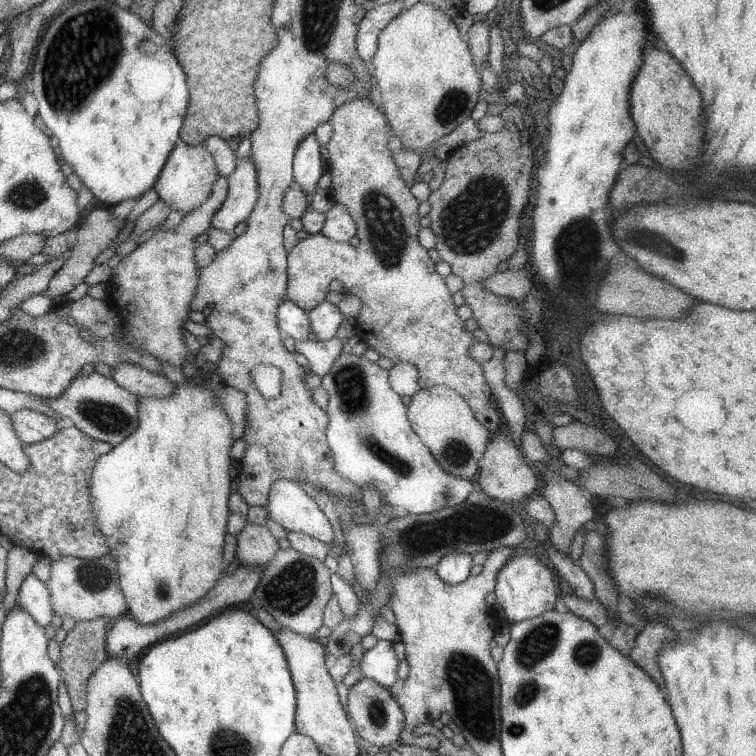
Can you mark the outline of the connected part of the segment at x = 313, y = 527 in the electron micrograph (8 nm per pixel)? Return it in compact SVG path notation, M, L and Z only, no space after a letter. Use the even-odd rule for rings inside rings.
M281 478L270 483L265 508L269 518L287 533L303 533L329 545L333 540L333 526L296 482Z

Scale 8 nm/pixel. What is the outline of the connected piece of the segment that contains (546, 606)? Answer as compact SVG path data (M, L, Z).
M515 554L497 572L494 586L494 602L505 614L505 623L519 622L554 610L555 584L549 568L529 554Z

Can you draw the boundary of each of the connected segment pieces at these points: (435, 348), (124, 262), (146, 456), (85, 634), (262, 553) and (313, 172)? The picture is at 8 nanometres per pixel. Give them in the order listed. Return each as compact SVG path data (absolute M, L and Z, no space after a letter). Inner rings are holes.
M368 96L348 100L333 110L327 120L331 125L331 136L325 144L329 158L326 171L330 176L329 191L337 203L347 208L353 218L359 239L357 246L339 241L329 240L321 233L307 235L293 246L286 254L287 278L285 300L295 306L310 311L324 301L329 283L333 279L343 285L343 294L357 296L361 300L361 309L356 316L356 334L366 345L375 350L380 357L387 357L393 363L409 363L418 372L419 389L433 385L445 386L455 390L468 403L475 420L490 433L497 430L502 421L500 411L493 399L489 386L485 384L481 365L469 358L469 346L475 341L464 326L464 320L457 316L455 304L451 300L451 292L447 290L444 278L437 274L427 256L427 249L417 240L419 232L419 216L417 207L422 204L405 186L391 152L386 145L390 140L390 128L384 113L373 105Z
M218 176L209 198L201 206L184 214L175 228L161 228L143 244L136 246L135 250L123 255L111 268L103 301L121 318L123 324L119 332L125 342L133 350L145 352L148 359L152 358L160 364L171 364L175 368L180 368L185 359L193 361L183 344L183 322L194 317L189 312L189 302L197 288L198 266L195 266L193 252L198 244L193 242L193 238L210 228L209 220L225 200L226 194L227 178Z
M191 378L187 379L185 384L175 386L167 398L138 398L137 412L138 425L136 429L127 438L124 438L119 444L111 447L107 454L102 454L97 458L95 466L91 471L89 478L89 504L93 510L93 522L97 530L105 536L105 542L109 546L109 556L115 558L117 572L119 574L119 588L123 593L127 612L129 616L140 625L150 625L170 616L172 612L181 608L187 608L195 600L199 600L213 585L221 575L223 569L221 556L223 548L223 536L226 533L226 520L229 516L228 498L233 490L232 479L229 477L230 459L228 452L231 450L233 438L231 438L231 422L223 408L219 406L219 400L215 398L215 390L223 388L222 383L195 384ZM185 534L197 534L191 540L185 542Z
M98 617L93 620L75 621L73 627L66 632L65 638L61 641L58 662L56 664L60 680L65 684L68 692L71 708L74 712L85 710L86 707L86 686L87 678L93 674L95 668L106 659L105 638L106 630L105 617Z
M247 523L236 536L235 555L239 566L255 566L265 568L273 558L275 552L279 550L277 540L266 528Z
M307 134L295 148L292 160L294 183L303 194L313 193L317 179L322 175L324 165L319 154L319 142L315 136Z

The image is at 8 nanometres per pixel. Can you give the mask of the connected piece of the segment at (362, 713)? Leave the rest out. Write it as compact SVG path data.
M362 676L349 686L345 710L352 721L354 732L365 742L386 749L398 743L399 733L403 730L404 714L397 704L397 699L393 698L389 690L378 682Z

